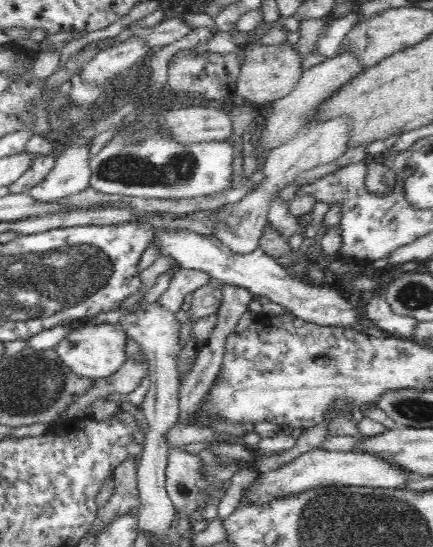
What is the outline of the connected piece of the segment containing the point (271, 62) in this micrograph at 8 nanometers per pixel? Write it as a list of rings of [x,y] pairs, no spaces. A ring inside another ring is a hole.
[[[287,41],[268,46],[251,43],[246,45],[243,51],[244,60],[236,84],[237,96],[249,100],[249,102],[265,104],[293,92],[303,72],[303,69],[301,69],[303,58],[296,53],[293,44],[287,43]]]

